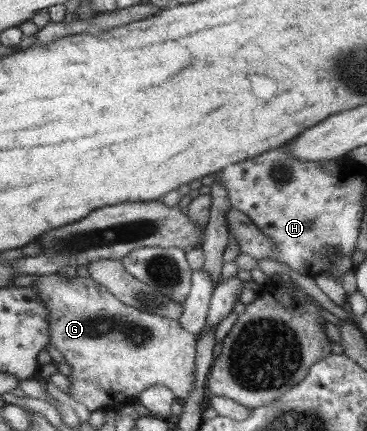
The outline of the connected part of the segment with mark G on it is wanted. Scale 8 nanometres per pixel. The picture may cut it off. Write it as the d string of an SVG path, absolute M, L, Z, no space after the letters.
M56 272L55 274L40 275L39 277L39 281L32 285L31 288L39 295L42 305L46 306L50 312L51 344L62 352L65 357L65 362L72 368L72 372L68 376L68 379L70 379L70 392L66 392L71 398L74 398L80 404L84 404L86 408L94 412L98 410L106 411L108 408L117 408L122 404L137 400L143 390L156 384L170 388L172 393L177 396L178 401L184 401L190 396L192 386L194 386L194 370L196 370L195 358L198 341L197 338L194 337L194 334L189 334L186 330L183 330L178 321L156 314L149 314L148 312L140 311L132 306L123 304L116 296L113 296L104 286L98 285L91 277L78 277L70 281Z

